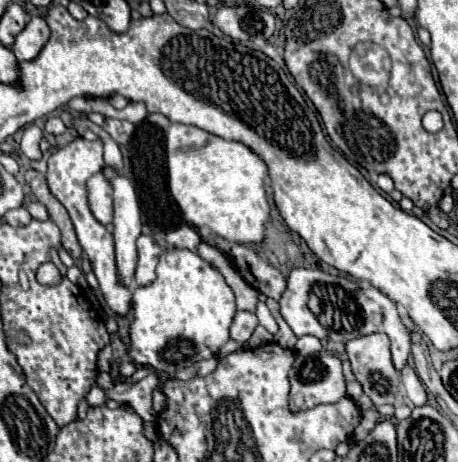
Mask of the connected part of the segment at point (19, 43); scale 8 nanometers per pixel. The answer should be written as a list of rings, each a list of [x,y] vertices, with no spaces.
[[[30,17],[28,25],[24,27],[22,33],[16,35],[16,41],[12,45],[12,51],[18,61],[30,61],[34,59],[44,43],[50,37],[50,27],[42,17]]]

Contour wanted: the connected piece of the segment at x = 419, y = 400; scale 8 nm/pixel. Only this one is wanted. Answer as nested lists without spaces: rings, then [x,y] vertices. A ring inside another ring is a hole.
[[[404,365],[404,369],[400,373],[402,373],[402,383],[404,383],[406,393],[412,399],[412,403],[414,405],[424,405],[426,403],[426,391],[424,391],[424,385],[422,385],[420,377],[414,373],[414,369],[410,365]]]

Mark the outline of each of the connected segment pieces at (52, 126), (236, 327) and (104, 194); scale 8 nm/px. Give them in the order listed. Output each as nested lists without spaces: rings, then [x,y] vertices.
[[[50,117],[50,119],[46,121],[44,131],[50,133],[50,135],[62,135],[62,133],[66,131],[66,125],[60,121],[60,117]]]
[[[236,311],[236,317],[232,321],[232,327],[230,327],[230,337],[234,341],[240,341],[240,343],[246,343],[250,339],[250,335],[254,333],[258,325],[258,319],[254,313],[248,313],[248,311]]]
[[[100,171],[88,179],[86,189],[88,189],[88,203],[94,217],[102,225],[108,225],[112,221],[112,185],[104,181],[104,173]]]

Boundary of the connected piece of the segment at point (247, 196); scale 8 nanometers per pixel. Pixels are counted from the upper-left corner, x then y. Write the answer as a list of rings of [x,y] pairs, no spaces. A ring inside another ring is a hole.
[[[172,124],[165,134],[168,187],[180,205],[186,223],[206,225],[212,233],[234,243],[260,243],[264,223],[270,217],[264,191],[266,163],[250,147],[238,141],[226,141],[195,126]]]

